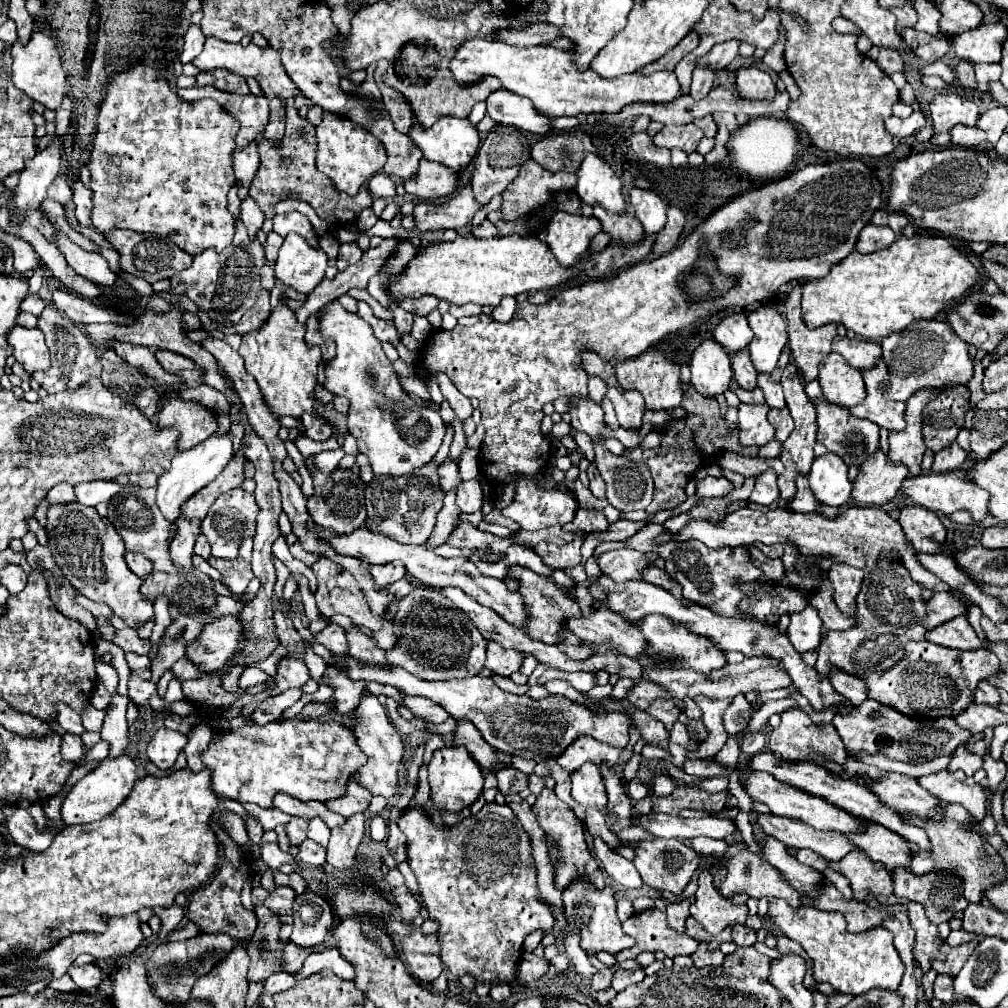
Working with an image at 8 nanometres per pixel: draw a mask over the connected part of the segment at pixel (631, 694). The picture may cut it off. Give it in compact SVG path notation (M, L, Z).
M635 682L631 688L629 688L629 692L627 692L627 702L631 704L631 706L635 706L635 708L641 708L641 710L645 710L649 704L651 704L651 700L655 700L655 698L671 698L671 694L669 692L663 692L663 688L659 688L657 684L647 684L647 682Z

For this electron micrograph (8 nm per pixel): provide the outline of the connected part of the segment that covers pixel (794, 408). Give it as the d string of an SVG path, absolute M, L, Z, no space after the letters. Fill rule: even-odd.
M789 362L787 368L783 370L783 376L781 376L781 386L783 386L783 392L785 392L785 402L787 402L787 408L791 412L791 418L795 422L795 430L789 434L789 438L783 442L783 450L781 450L781 462L785 466L783 474L779 476L779 490L781 490L781 498L791 502L793 496L795 496L795 478L799 474L809 474L811 470L811 462L815 460L815 454L813 454L813 446L815 446L815 434L817 434L817 424L815 424L815 408L811 408L811 400L809 396L805 394L805 384L801 382L799 378L799 368Z

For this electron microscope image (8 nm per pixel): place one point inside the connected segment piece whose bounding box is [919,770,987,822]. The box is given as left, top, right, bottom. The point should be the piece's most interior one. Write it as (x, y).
(951, 787)

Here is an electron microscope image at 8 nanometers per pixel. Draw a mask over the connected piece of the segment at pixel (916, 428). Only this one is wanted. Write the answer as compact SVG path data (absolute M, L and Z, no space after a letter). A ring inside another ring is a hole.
M917 392L907 400L905 408L905 424L907 428L901 432L889 434L889 462L891 464L905 464L909 470L909 476L919 476L921 472L921 458L927 450L921 436L921 408L925 408L927 400L931 400L935 392Z

